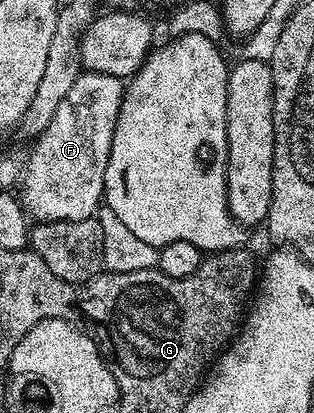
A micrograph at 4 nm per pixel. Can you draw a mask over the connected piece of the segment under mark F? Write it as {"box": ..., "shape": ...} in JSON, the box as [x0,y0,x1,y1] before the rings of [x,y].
{"box":[18,72,125,222],"shape":[[[81,72],[66,100],[58,104],[54,120],[31,143],[32,151],[23,163],[18,197],[29,219],[36,222],[86,220],[102,205],[106,164],[120,105],[124,99],[125,79],[102,72]]]}

